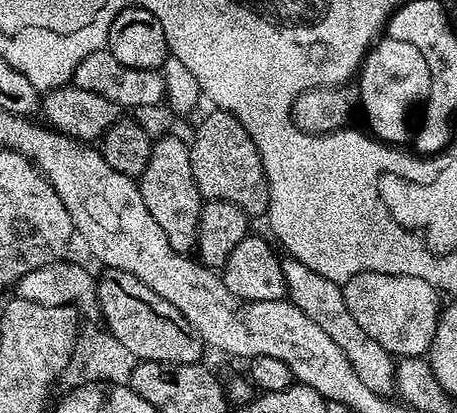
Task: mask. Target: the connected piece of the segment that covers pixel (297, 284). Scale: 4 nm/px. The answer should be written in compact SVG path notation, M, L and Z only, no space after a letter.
M289 256L282 258L284 268L284 280L286 281L286 292L288 301L296 308L308 316L308 320L320 324L336 344L348 356L348 361L352 363L352 368L356 371L356 376L360 376L360 384L364 388L372 388L372 392L387 396L395 393L394 380L396 377L396 358L395 355L386 351L381 344L376 344L356 320L352 320L352 312L348 312L348 304L344 304L342 286L337 281L328 276L320 276L320 272L312 272L305 264L300 264L300 260Z

